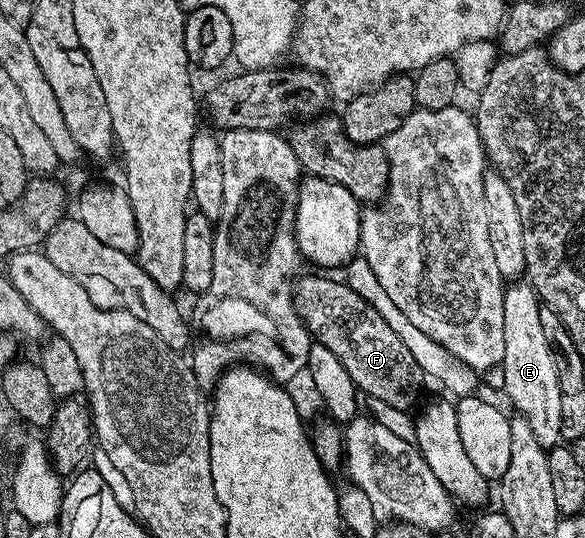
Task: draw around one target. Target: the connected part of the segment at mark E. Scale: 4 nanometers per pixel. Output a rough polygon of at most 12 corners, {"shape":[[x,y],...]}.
{"shape":[[528,283],[504,291],[504,389],[547,451],[562,390]]}

